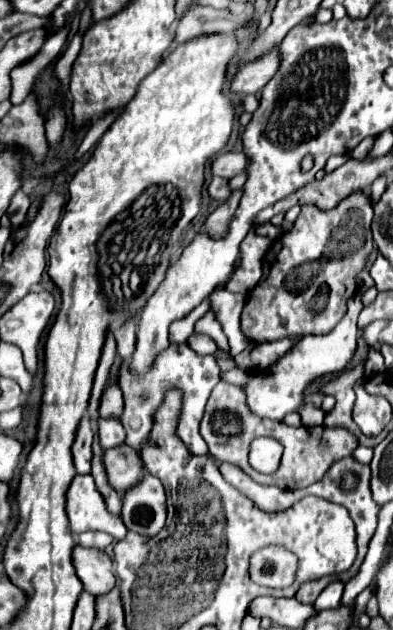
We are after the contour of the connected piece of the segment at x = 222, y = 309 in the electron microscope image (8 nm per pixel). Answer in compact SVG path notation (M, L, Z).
M225 289L211 293L211 311L215 313L215 319L221 323L223 333L227 335L231 347L229 353L233 357L237 357L249 345L239 329L239 315L243 305L245 305L243 293L229 293Z

